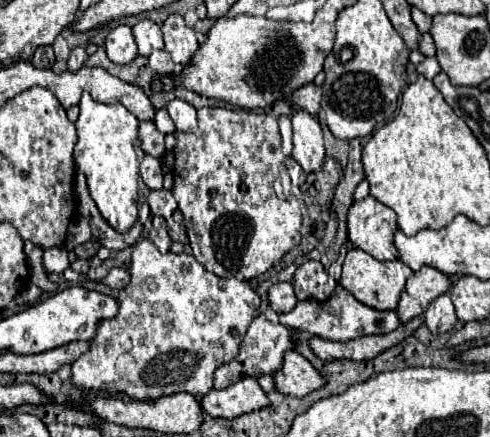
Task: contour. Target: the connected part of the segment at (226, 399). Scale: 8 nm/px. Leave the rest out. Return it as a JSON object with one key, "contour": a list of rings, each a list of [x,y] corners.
{"contour":[[[254,378],[238,380],[224,390],[210,390],[200,398],[200,406],[206,414],[216,418],[236,418],[246,412],[266,408],[270,402]]]}

